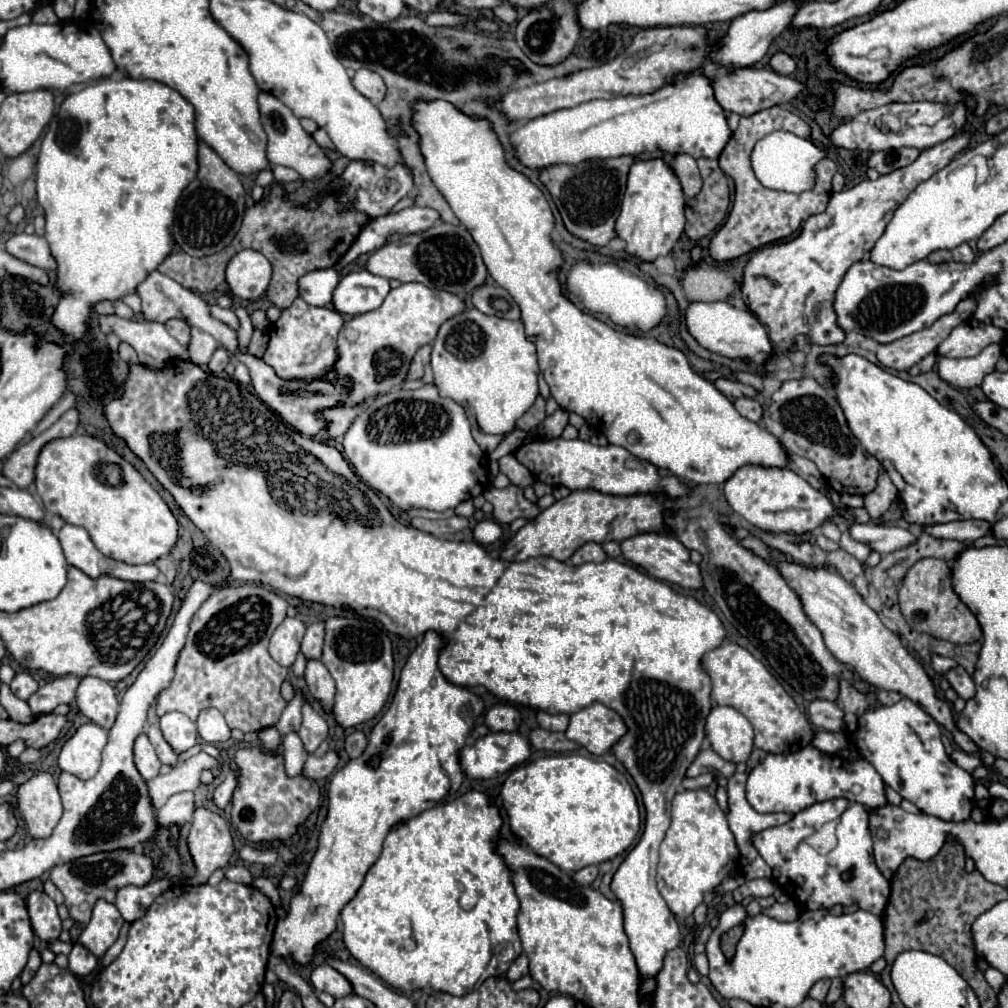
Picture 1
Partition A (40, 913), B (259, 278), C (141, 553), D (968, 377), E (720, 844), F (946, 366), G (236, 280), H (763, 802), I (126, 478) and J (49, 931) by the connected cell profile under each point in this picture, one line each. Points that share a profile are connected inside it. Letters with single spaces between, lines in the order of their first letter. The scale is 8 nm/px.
A J
B G
C I
D F
E
H

